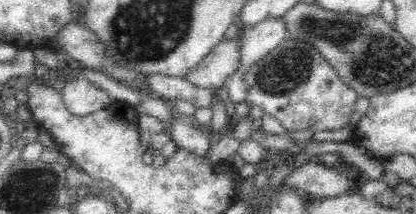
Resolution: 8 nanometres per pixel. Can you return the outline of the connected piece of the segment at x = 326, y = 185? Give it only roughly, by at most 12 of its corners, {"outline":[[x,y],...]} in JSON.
{"outline":[[314,160],[294,169],[285,186],[318,198],[357,187],[338,169]]}

